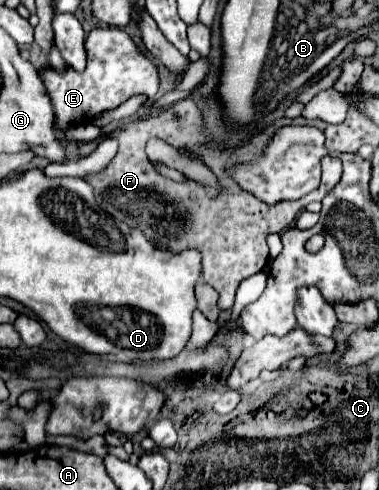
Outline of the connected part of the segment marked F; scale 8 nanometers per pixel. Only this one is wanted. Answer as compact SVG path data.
M183 99L167 111L153 115L145 121L117 127L107 133L107 137L113 137L119 143L117 155L103 171L87 175L85 181L93 187L99 211L105 211L115 219L127 221L129 227L143 231L145 237L157 247L171 251L191 247L199 249L203 253L203 279L219 293L219 309L227 311L233 307L239 283L259 273L267 265L267 235L283 231L285 225L295 219L299 209L307 205L307 201L265 205L251 193L241 189L239 183L227 175L227 165L221 165L221 173L217 175L225 189L219 191L219 197L215 201L207 199L203 187L191 179L187 183L175 183L157 175L145 155L147 139L159 137L173 147L187 147L201 157L207 145L197 145L189 139L193 137L193 131L199 131L197 127L203 127L201 113L191 99Z

